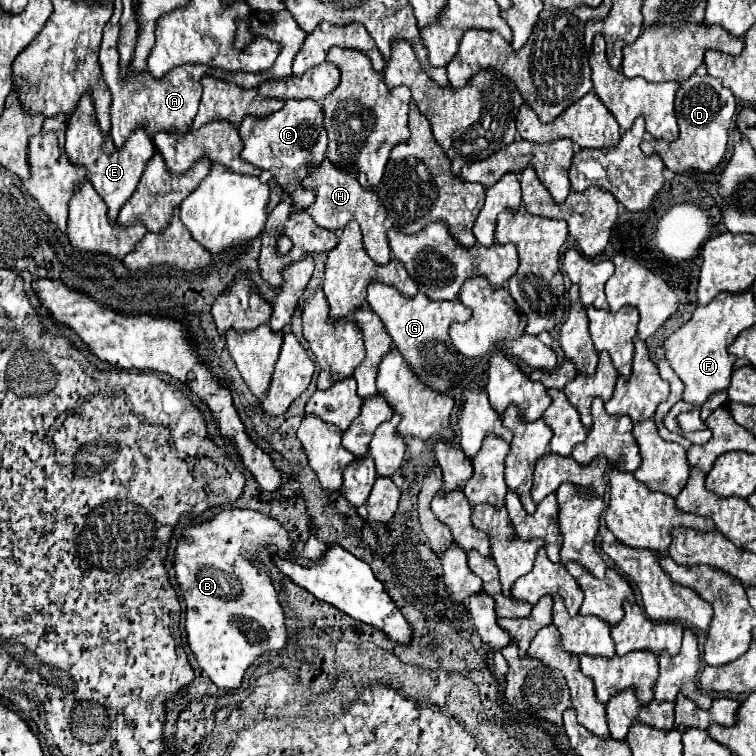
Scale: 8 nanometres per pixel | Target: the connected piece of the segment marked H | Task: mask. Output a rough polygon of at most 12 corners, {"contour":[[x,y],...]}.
{"contour":[[330,164],[302,180],[316,192],[308,208],[320,228],[350,220],[362,228],[364,250],[388,264],[386,210],[350,172]]}

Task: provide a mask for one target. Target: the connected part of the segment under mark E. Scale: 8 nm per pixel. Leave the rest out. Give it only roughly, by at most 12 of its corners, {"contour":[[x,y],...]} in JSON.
{"contour":[[82,96],[66,132],[66,154],[116,222],[156,150],[142,130],[122,152]]}

